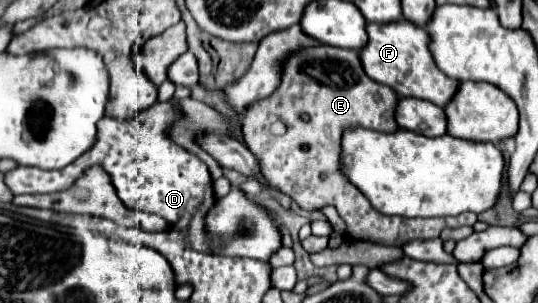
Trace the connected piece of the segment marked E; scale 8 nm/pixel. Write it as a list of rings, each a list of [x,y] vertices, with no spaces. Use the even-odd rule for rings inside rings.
[[[333,46],[299,50],[287,64],[287,70],[283,70],[279,90],[271,98],[255,102],[243,116],[243,140],[259,158],[261,174],[271,186],[289,194],[305,210],[319,210],[327,204],[335,206],[347,224],[347,236],[353,240],[401,248],[411,240],[439,238],[443,228],[473,226],[477,222],[473,212],[463,212],[453,218],[383,216],[341,172],[343,132],[349,128],[369,128],[393,134],[399,128],[395,120],[397,102],[399,96],[389,86],[365,74],[357,50]],[[303,114],[307,114],[309,120],[303,120]]]

